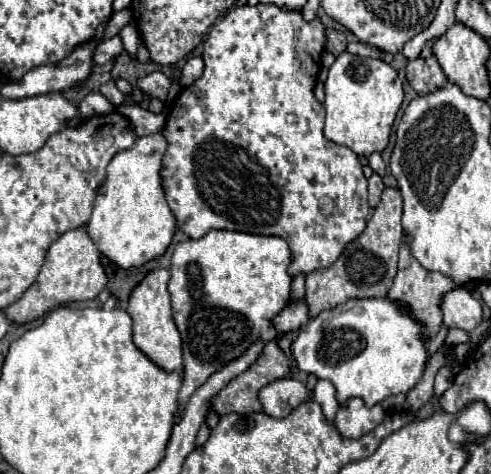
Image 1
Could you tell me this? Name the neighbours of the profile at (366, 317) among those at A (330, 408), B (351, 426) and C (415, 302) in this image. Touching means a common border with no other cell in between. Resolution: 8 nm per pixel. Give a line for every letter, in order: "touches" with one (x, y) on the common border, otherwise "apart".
A: touches (334, 389)
B: touches (361, 400)
C: touches (410, 316)

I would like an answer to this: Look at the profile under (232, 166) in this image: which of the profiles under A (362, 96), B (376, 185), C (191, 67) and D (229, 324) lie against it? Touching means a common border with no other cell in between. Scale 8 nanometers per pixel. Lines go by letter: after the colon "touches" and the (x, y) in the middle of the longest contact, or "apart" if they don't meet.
A: touches (329, 139)
B: touches (367, 195)
C: touches (200, 76)
D: touches (253, 233)

